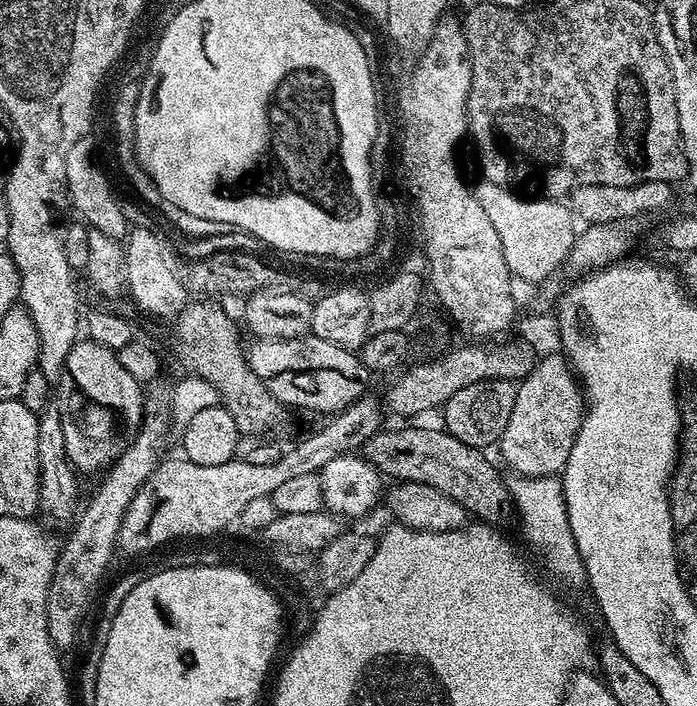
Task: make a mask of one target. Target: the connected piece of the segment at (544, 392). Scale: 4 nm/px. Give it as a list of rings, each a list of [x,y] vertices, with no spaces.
[[[559,351],[549,356],[541,355],[529,376],[519,381],[514,410],[510,410],[510,422],[501,434],[498,448],[504,451],[508,464],[520,471],[524,478],[538,476],[555,477],[563,473],[564,464],[570,458],[574,438],[584,421],[586,392],[580,389],[573,367]]]

